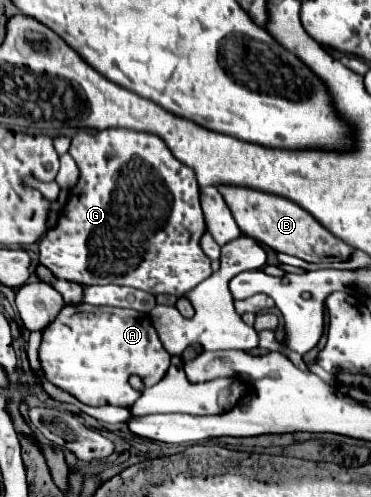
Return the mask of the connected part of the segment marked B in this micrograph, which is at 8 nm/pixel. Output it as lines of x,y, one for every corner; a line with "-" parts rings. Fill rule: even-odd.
219,186
231,214
241,228
243,234
267,244
269,248
295,254
307,262
331,262
349,256
349,246
335,238
329,230
325,230
309,212
301,206
293,204
287,198
265,194
251,188
237,188
237,186

